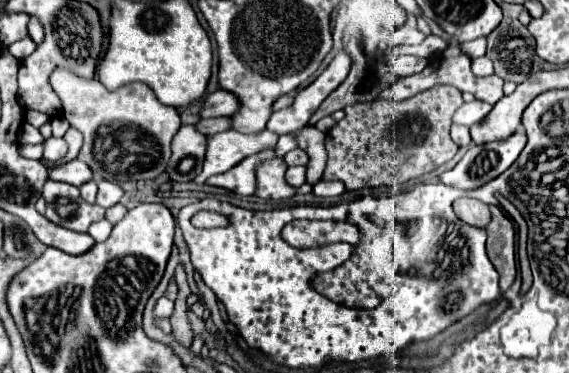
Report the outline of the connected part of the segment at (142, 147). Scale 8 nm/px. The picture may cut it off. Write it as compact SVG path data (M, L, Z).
M56 68L50 74L50 86L58 94L62 102L62 116L84 136L84 146L78 154L78 160L90 166L94 176L110 182L128 182L128 180L144 180L158 178L170 160L170 142L180 128L180 116L176 108L164 106L158 102L154 92L146 88L146 84L124 84L118 90L106 90L98 78L80 78L70 70Z

